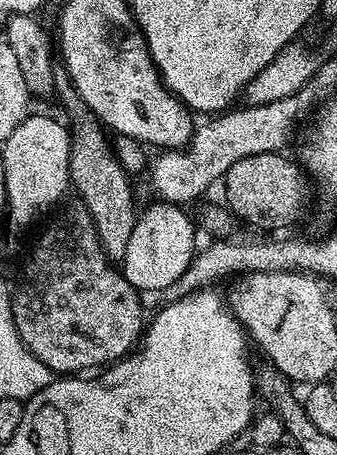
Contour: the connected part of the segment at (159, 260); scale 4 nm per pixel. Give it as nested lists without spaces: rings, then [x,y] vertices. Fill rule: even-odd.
[[[154,201],[149,208],[142,209],[138,215],[135,231],[121,259],[121,271],[128,283],[138,290],[147,292],[168,291],[175,280],[183,276],[189,259],[197,251],[195,244],[195,226],[180,205],[176,203]]]

